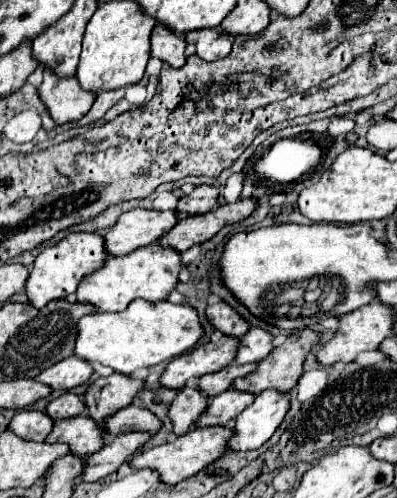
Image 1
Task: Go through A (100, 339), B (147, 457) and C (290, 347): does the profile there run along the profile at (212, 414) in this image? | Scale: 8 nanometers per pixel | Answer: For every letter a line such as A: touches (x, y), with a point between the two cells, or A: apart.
A: apart
B: touches (214, 425)
C: touches (243, 391)

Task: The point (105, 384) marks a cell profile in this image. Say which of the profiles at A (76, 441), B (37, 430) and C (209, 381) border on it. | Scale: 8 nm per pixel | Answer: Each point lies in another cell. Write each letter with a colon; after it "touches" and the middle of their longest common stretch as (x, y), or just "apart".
A: touches (92, 418)
B: apart
C: apart

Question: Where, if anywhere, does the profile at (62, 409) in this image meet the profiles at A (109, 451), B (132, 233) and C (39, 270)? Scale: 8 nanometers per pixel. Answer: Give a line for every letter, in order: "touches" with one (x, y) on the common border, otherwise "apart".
A: apart
B: apart
C: apart

